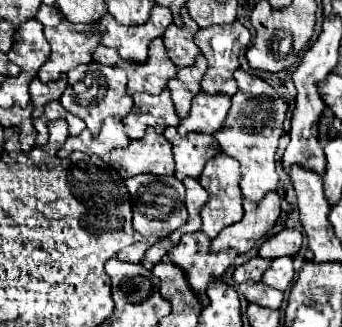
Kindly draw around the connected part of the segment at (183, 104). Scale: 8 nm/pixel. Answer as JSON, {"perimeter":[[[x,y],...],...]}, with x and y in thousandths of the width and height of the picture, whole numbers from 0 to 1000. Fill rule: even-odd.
{"perimeter":[[[518,223],[518,235],[506,235],[494,248],[494,278],[500,278],[500,297],[506,297],[506,315],[512,315],[512,339],[529,364],[541,364],[553,352],[553,333],[558,333],[558,303],[588,278],[582,266],[582,242],[576,248],[558,248],[558,260],[529,242],[529,229]]]}

